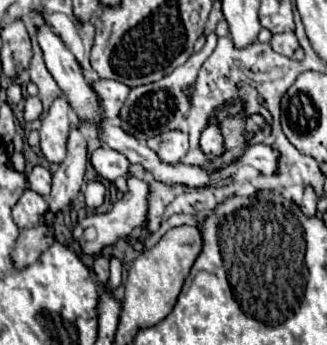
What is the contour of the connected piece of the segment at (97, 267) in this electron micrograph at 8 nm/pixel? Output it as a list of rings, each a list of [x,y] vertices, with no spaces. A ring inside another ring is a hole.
[[[99,254],[99,256],[95,258],[93,270],[95,270],[99,282],[101,282],[101,284],[107,284],[107,278],[109,278],[109,258],[103,256],[103,254]]]

